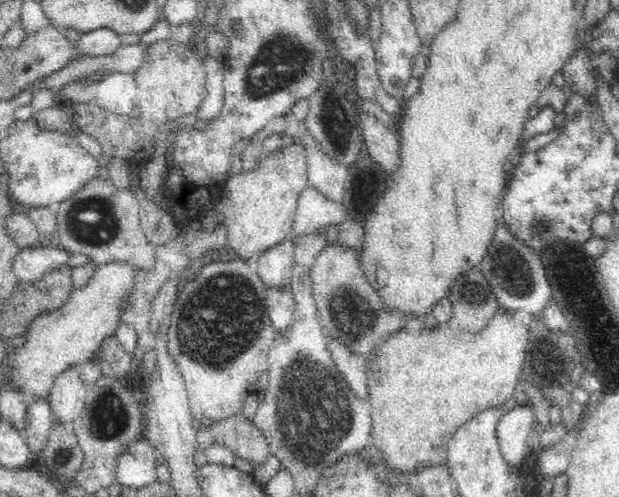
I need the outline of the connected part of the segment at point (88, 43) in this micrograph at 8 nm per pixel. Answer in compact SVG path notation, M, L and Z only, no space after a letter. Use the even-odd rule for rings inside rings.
M99 28L82 33L75 44L82 55L110 56L123 46L120 37L111 28Z

